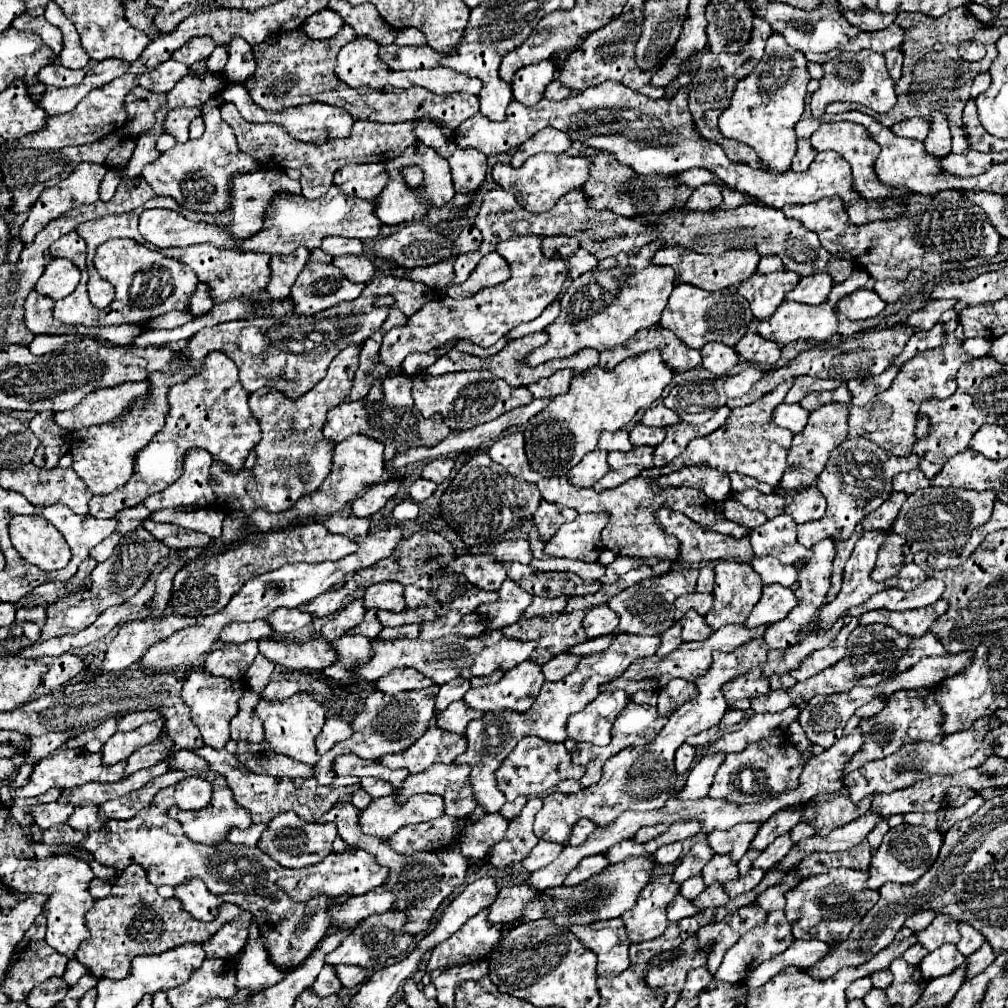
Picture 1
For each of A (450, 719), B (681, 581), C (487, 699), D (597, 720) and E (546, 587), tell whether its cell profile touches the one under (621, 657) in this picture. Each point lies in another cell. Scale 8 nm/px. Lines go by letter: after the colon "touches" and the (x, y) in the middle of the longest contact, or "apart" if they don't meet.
A: touches (472, 720)
B: touches (638, 634)
C: touches (517, 711)
D: touches (578, 711)
E: apart

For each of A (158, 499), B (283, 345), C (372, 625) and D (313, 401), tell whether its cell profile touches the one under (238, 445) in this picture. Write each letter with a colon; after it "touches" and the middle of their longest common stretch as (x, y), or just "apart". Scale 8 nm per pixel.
A: touches (182, 469)
B: touches (233, 363)
C: apart
D: touches (255, 419)

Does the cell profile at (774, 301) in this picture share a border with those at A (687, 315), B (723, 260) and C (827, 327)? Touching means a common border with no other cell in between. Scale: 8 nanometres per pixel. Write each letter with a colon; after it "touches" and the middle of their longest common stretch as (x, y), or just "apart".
A: touches (746, 300)
B: touches (744, 279)
C: touches (773, 312)

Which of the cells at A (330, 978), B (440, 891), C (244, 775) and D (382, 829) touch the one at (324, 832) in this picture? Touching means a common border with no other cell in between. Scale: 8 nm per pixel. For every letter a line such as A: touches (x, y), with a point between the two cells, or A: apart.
A: apart
B: touches (333, 823)
C: touches (295, 813)
D: apart

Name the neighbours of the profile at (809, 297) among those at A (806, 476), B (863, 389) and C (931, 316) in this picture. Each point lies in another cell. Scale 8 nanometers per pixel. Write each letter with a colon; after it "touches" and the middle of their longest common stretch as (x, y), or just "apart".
A: apart
B: apart
C: apart

